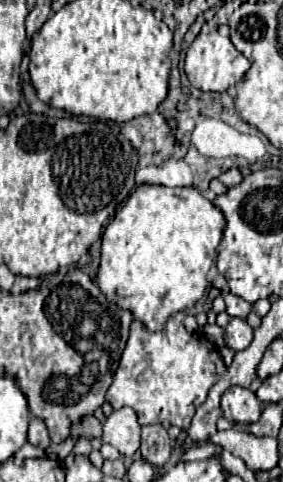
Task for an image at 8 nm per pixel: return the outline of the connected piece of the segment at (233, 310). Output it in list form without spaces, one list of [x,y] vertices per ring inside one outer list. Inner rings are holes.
[[[227,293],[225,297],[225,305],[227,305],[227,313],[231,317],[247,317],[249,311],[251,311],[251,305],[245,301],[245,299],[239,299],[237,295],[233,293]]]

